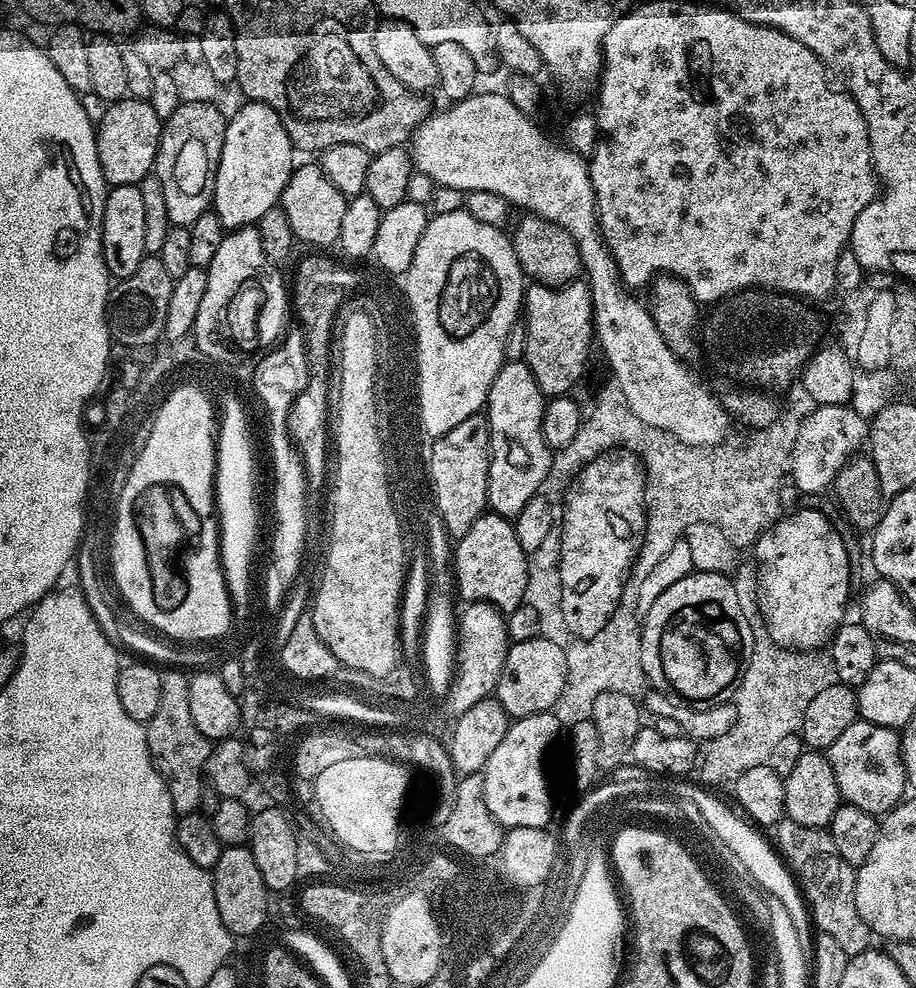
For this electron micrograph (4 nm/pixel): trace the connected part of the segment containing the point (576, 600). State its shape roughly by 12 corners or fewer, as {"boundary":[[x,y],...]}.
{"boundary":[[628,448],[562,497],[563,627],[589,640],[630,582],[648,513]]}

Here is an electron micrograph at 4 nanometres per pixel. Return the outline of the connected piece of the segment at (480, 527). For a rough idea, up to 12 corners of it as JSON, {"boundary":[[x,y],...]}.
{"boundary":[[485,511],[454,544],[461,601],[524,603],[529,553]]}

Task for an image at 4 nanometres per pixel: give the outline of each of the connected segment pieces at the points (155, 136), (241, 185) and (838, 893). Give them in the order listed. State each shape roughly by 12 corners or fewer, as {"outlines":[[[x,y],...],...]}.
{"outlines":[[[147,100],[109,104],[96,128],[105,185],[156,167],[162,121]],[[268,104],[227,121],[214,210],[225,229],[280,202],[294,149]],[[787,818],[775,847],[811,923],[850,958],[874,934],[856,869],[825,829]]]}

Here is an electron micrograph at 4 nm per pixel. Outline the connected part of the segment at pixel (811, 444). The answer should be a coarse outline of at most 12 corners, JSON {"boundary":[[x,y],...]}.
{"boundary":[[822,404],[800,420],[790,480],[831,489],[865,447],[869,421]]}

